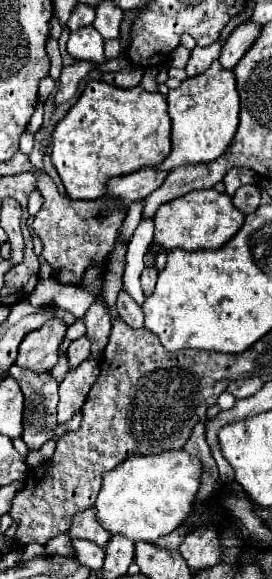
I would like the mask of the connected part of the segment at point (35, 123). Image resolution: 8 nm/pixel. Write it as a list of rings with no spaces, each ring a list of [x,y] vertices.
[[[39,102],[27,126],[27,130],[35,134],[42,126],[44,117],[44,103]]]

